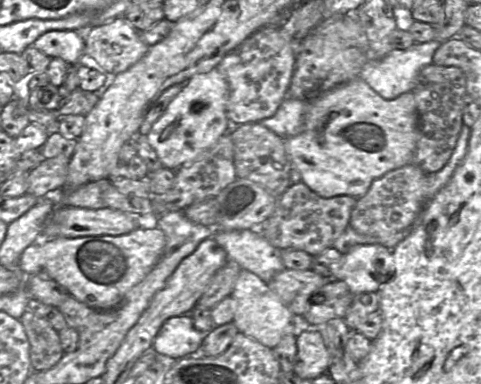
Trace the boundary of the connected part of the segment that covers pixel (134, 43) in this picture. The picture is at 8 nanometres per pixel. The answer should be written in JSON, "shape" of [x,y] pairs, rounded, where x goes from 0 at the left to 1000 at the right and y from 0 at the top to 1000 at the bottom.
{"shape":[[[258,44],[239,47],[214,65],[164,83],[173,86],[177,109],[175,156],[202,172],[231,201],[266,182],[310,128],[310,120],[295,104],[291,86]]]}

